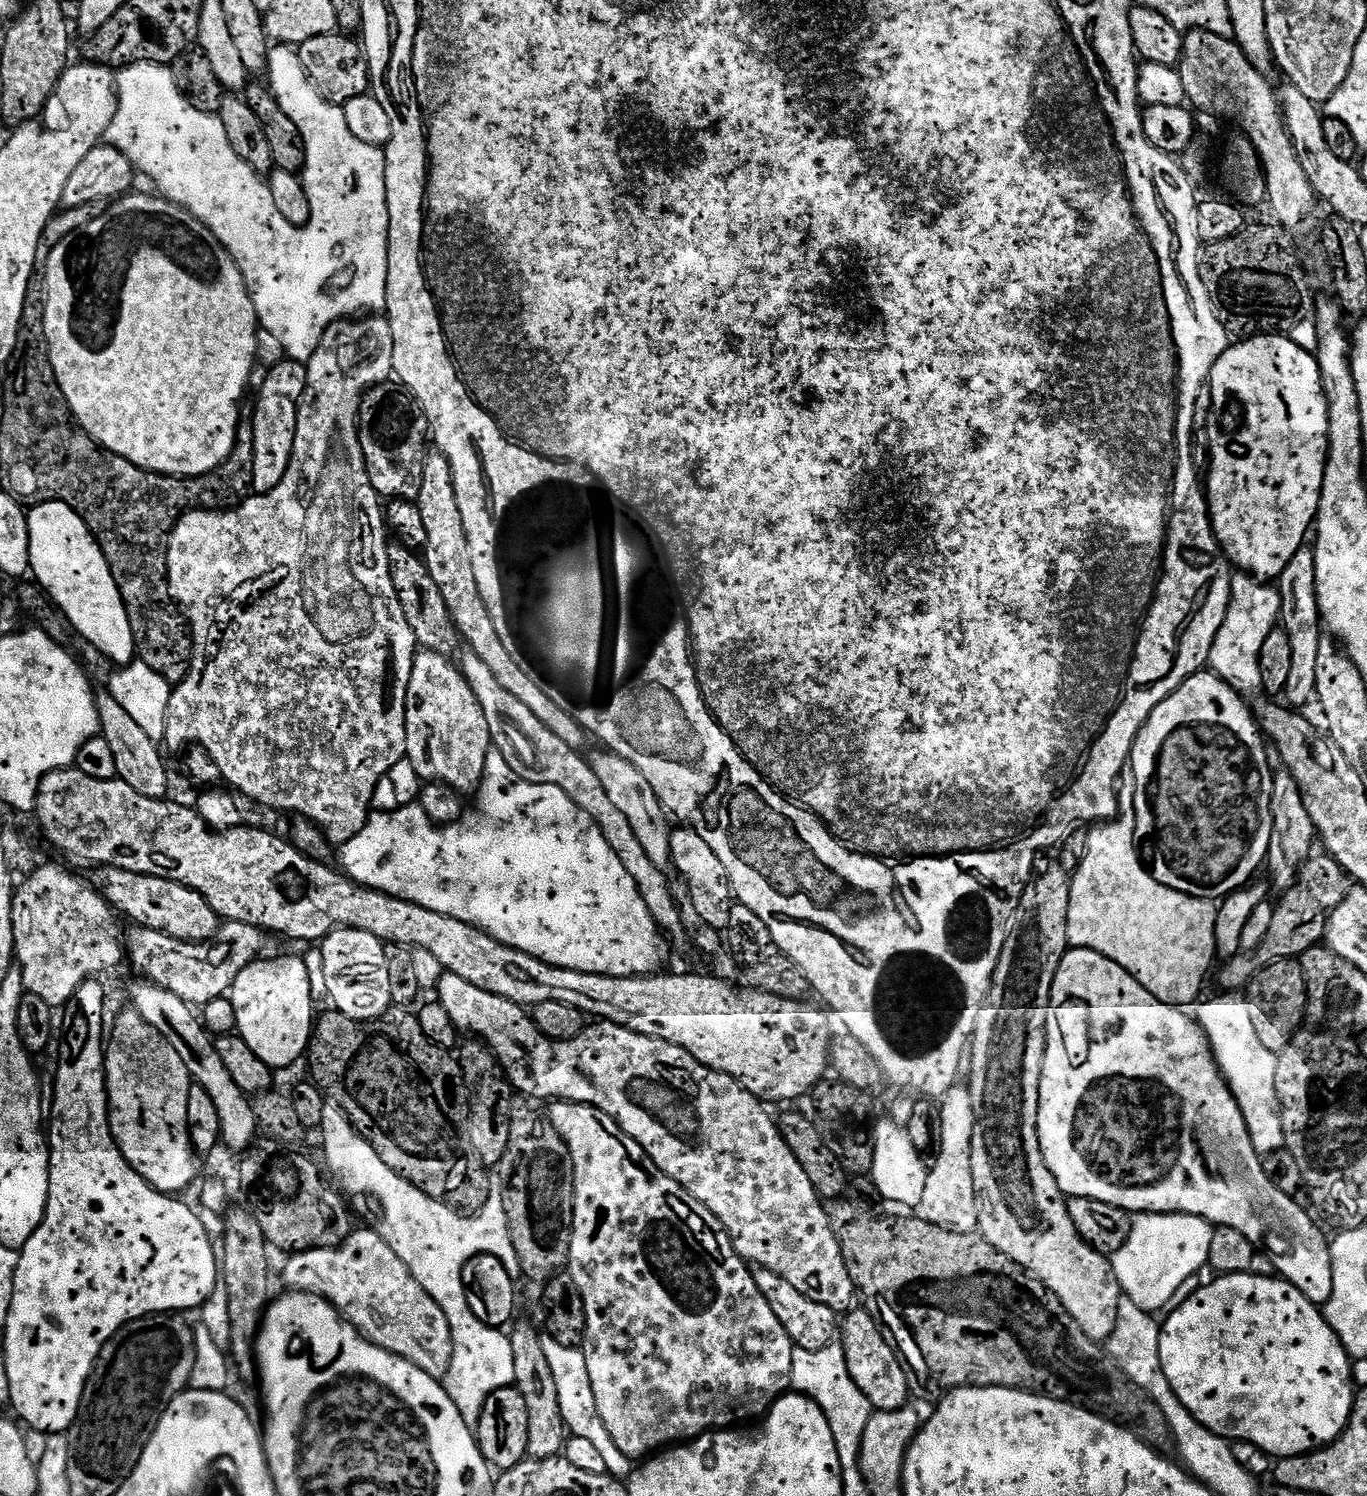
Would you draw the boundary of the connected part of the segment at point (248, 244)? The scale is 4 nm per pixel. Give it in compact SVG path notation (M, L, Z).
M269 47L266 80L274 89L282 110L294 118L294 126L298 126L304 139L302 179L312 211L308 224L291 224L282 218L267 181L234 153L219 115L194 110L178 90L171 67L129 64L116 72L116 113L106 140L130 158L141 177L149 176L156 183L155 191L159 195L187 210L215 234L234 262L238 262L238 270L242 270L259 327L263 331L265 328L280 343L284 351L281 353L287 359L306 362L314 350L318 350L322 334L330 325L361 314L380 314L387 309L390 214L386 202L386 162L384 148L375 148L354 138L343 107L331 104L318 94L308 80L295 47Z

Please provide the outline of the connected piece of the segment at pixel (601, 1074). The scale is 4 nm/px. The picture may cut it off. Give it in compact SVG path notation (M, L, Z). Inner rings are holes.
M445 972L440 980L438 1002L444 1007L446 1014L450 1014L456 1029L461 1033L470 1032L466 1034L479 1038L487 1045L487 1049L496 1056L497 1061L504 1068L509 1083L517 1093L525 1092L528 1096L537 1096L540 1100L548 1100L547 1102L568 1100L572 1104L589 1104L610 1114L610 1118L614 1118L614 1122L618 1122L618 1126L622 1126L622 1130L626 1134L630 1134L630 1138L634 1138L634 1142L642 1145L646 1154L650 1154L650 1158L656 1163L658 1170L662 1170L667 1176L674 1178L674 1182L678 1182L691 1196L698 1198L698 1202L702 1202L706 1206L706 1210L713 1212L718 1218L718 1222L722 1222L722 1226L728 1231L728 1237L736 1247L738 1255L749 1265L759 1266L778 1274L786 1282L790 1282L790 1286L794 1286L794 1290L806 1294L806 1298L814 1298L814 1302L822 1302L822 1306L830 1306L837 1310L848 1310L853 1307L857 1290L852 1285L852 1279L846 1270L846 1262L842 1258L838 1238L834 1238L834 1230L828 1221L825 1201L821 1199L815 1186L811 1184L806 1170L800 1165L798 1155L793 1152L793 1146L780 1131L774 1116L772 1120L771 1114L764 1109L767 1107L760 1099L745 1090L734 1078L706 1067L702 1062L698 1062L698 1058L694 1058L689 1052L682 1050L682 1046L674 1046L665 1040L650 1038L646 1034L638 1034L634 1030L626 1030L617 1024L592 1022L585 1027L582 1034L578 1034L574 1038L551 1040L538 1030L538 1026L526 1011L525 1005L510 1002L498 994L490 994L490 990L482 990L478 986L474 986L474 982L466 982L466 978L458 978L458 974L453 972Z

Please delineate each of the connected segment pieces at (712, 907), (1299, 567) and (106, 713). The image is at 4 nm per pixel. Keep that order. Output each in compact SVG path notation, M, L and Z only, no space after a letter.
M676 826L671 829L671 834L672 868L680 871L681 878L688 883L689 896L687 897L696 910L697 919L707 927L717 930L727 929L734 893L732 883L728 881L726 866L722 866L718 854L714 854L714 850L710 850L710 845L692 828Z
M1311 547L1300 548L1298 554L1290 558L1286 570L1282 570L1282 574L1278 577L1278 587L1279 623L1290 638L1291 651L1290 679L1286 682L1283 695L1288 696L1287 703L1293 709L1300 710L1308 699L1311 701L1316 695L1314 677L1318 667L1318 646L1322 635L1322 617L1316 597L1316 554Z
M108 691L96 692L96 705L100 719L100 735L106 742L110 742L119 780L134 786L134 790L138 790L138 794L146 794L146 798L165 799L169 795L168 768L164 765L163 754L160 753L161 745L152 740L146 730L140 729L138 722L134 722L130 713L120 705L118 698L111 696Z

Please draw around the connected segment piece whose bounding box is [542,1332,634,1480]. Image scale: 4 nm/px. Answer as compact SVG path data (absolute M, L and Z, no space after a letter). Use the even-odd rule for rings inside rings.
M547 1332L542 1334L542 1338L542 1350L545 1351L550 1370L553 1371L564 1424L569 1433L576 1437L589 1439L601 1451L601 1457L605 1459L608 1468L607 1473L616 1479L626 1480L632 1474L634 1462L631 1457L622 1454L618 1449L609 1431L606 1430L602 1418L597 1414L597 1402L594 1399L593 1387L590 1385L590 1374L583 1349L564 1347Z

